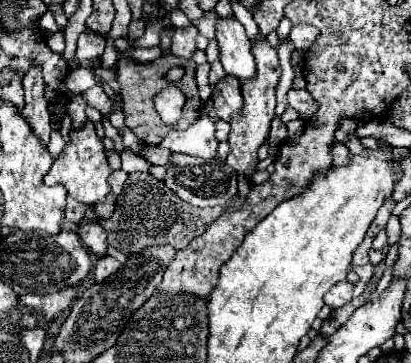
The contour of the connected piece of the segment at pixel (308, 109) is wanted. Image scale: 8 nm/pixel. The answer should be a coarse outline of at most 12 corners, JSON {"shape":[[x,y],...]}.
{"shape":[[289,90],[289,106],[309,120],[319,108],[307,90]]}

